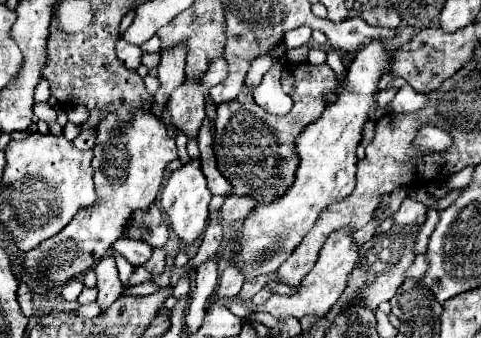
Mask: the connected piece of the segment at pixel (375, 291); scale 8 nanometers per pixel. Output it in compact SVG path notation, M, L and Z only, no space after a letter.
M392 226L388 232L378 232L374 234L362 248L362 258L360 258L360 266L356 266L354 274L350 274L350 282L348 288L344 290L342 298L334 304L336 312L348 302L348 298L352 296L360 296L362 294L362 302L376 310L380 302L388 302L396 290L400 288L400 284L406 280L406 270L412 266L414 262L414 246L416 246L416 238L418 238L420 226Z

